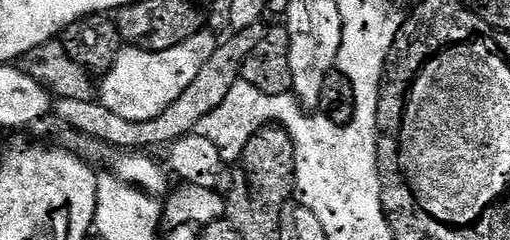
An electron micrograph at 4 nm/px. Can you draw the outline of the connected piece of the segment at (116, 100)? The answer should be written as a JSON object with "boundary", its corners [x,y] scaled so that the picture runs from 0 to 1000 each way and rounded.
{"boundary":[[[388,129],[371,171],[355,171],[355,188],[322,213],[278,213],[273,196],[243,192],[218,292],[200,317],[202,346],[198,329],[190,379],[198,425],[222,454],[222,471],[245,488],[245,504],[292,504],[324,471],[324,454],[386,338],[394,288],[402,288],[402,254],[418,238],[425,163],[410,129]]]}

